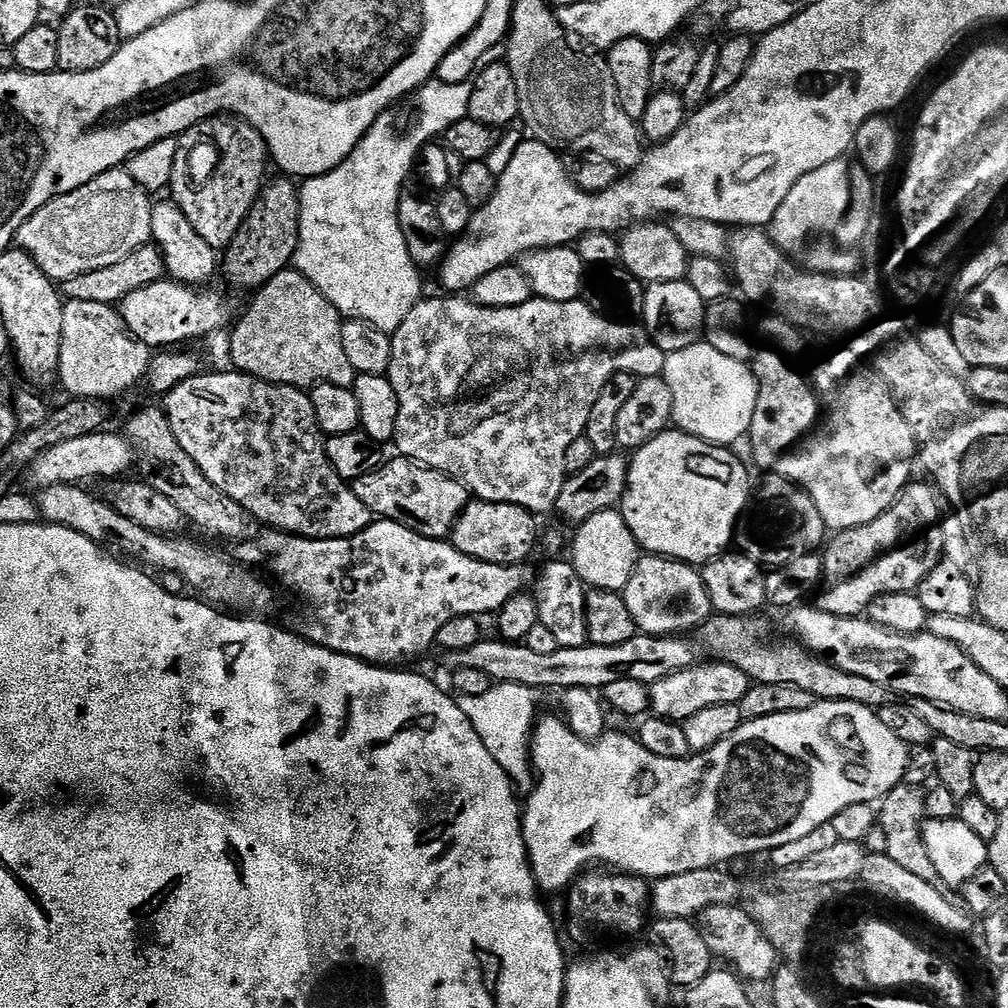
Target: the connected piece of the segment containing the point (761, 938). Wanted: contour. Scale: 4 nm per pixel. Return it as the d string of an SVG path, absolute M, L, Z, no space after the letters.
M731 904L710 906L700 913L698 927L702 938L706 938L706 946L710 946L713 957L717 961L725 960L728 963L725 965L745 981L764 980L768 982L776 975L778 957L774 946L768 941L766 934L762 934L758 922L754 922L747 907Z

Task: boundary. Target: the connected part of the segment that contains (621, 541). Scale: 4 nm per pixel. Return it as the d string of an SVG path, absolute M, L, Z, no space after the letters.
M611 508L602 510L602 514L594 514L594 518L586 518L575 529L576 537L571 537L570 562L580 579L588 588L601 588L611 592L623 593L626 582L630 582L630 574L634 574L634 566L640 561L642 549L634 538L630 526L626 526L623 511Z

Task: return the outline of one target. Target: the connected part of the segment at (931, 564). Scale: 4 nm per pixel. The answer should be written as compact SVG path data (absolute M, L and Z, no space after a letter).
M909 483L895 504L887 512L883 512L881 516L874 518L874 522L870 522L866 526L851 528L845 532L837 532L827 541L822 552L824 582L820 585L820 591L815 597L815 607L820 608L826 614L859 617L861 614L867 613L868 607L874 602L874 598L878 598L882 594L915 593L921 582L939 566L940 561L944 559L942 526L940 525L942 500L937 489L931 483L916 483Z

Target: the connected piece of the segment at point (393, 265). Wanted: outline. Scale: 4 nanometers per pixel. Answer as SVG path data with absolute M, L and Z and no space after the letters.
M437 78L433 79L419 89L415 97L420 113L416 116L416 125L409 132L396 132L391 115L379 116L356 149L334 170L321 176L309 176L299 185L300 233L292 264L295 271L301 272L340 311L341 317L370 322L370 326L378 326L378 330L391 334L406 322L406 314L410 314L422 299L422 272L410 258L410 250L406 250L406 238L402 238L402 226L398 226L398 202L406 188L404 179L413 175L421 148L443 137L454 122L468 119L471 89L469 81L444 84Z

